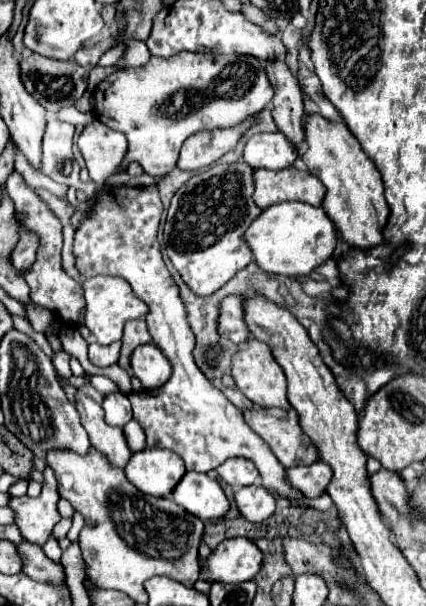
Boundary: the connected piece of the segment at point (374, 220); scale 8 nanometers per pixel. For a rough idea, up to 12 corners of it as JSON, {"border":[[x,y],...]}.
{"border":[[305,118],[303,162],[351,248],[383,244],[389,206],[357,138]]}

